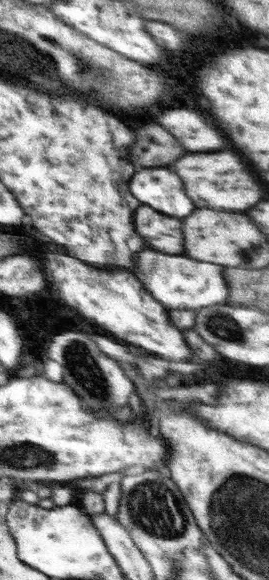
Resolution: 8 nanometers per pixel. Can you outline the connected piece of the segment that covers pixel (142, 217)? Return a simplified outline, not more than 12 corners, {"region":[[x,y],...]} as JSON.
{"region":[[149,206],[137,210],[137,230],[155,250],[183,254],[181,220]]}

